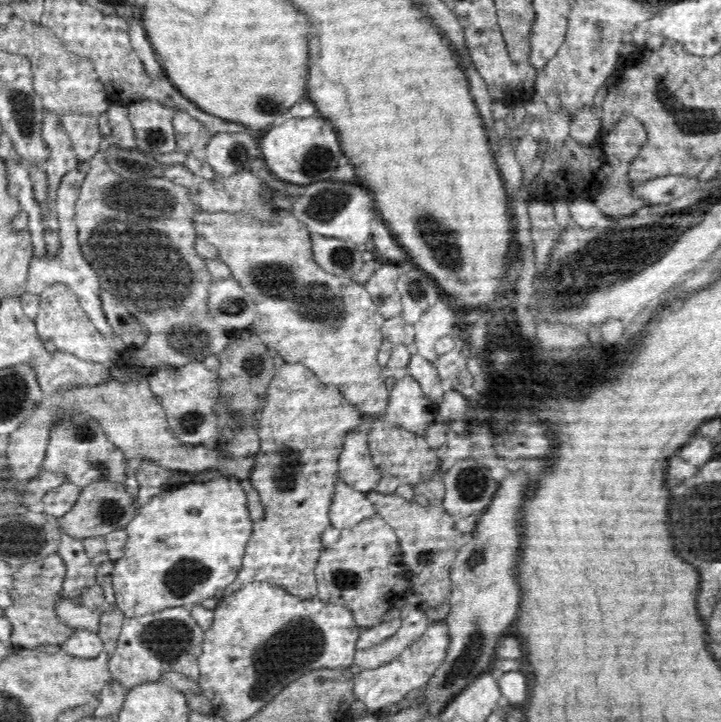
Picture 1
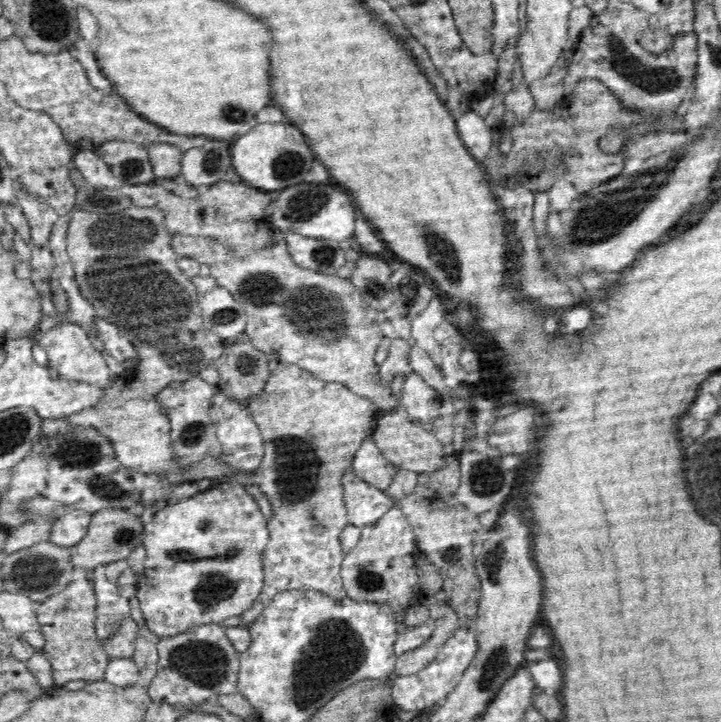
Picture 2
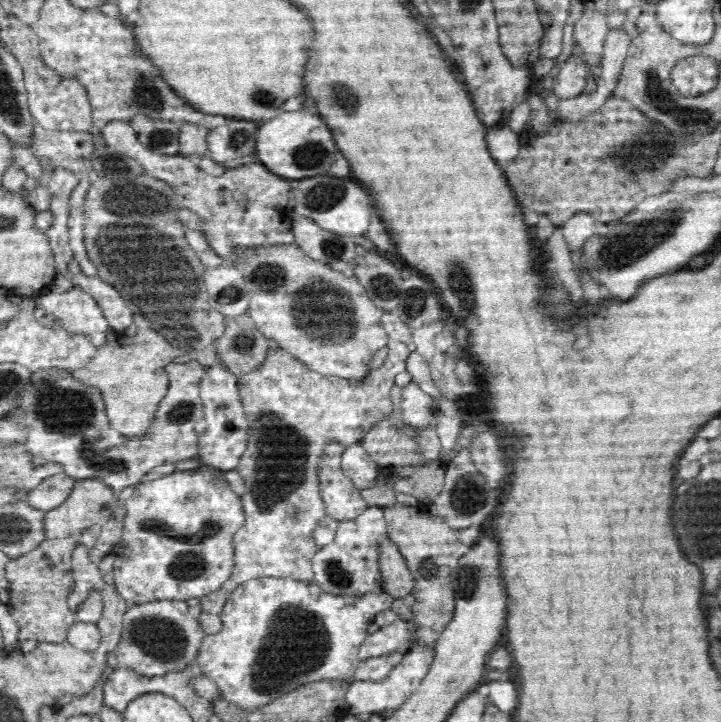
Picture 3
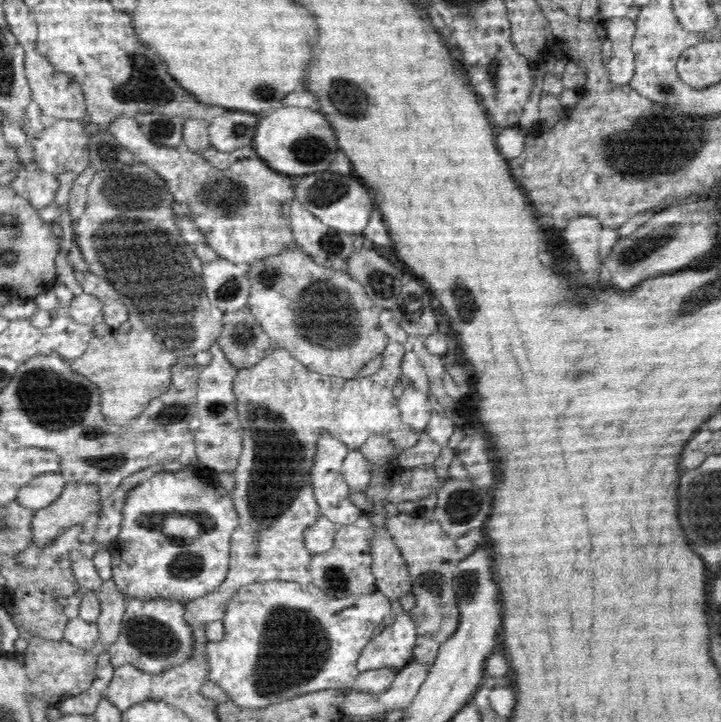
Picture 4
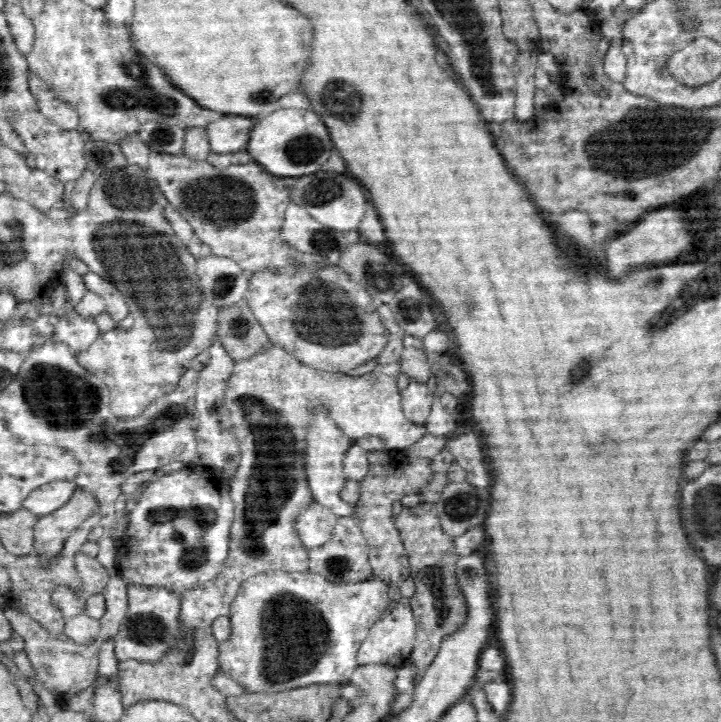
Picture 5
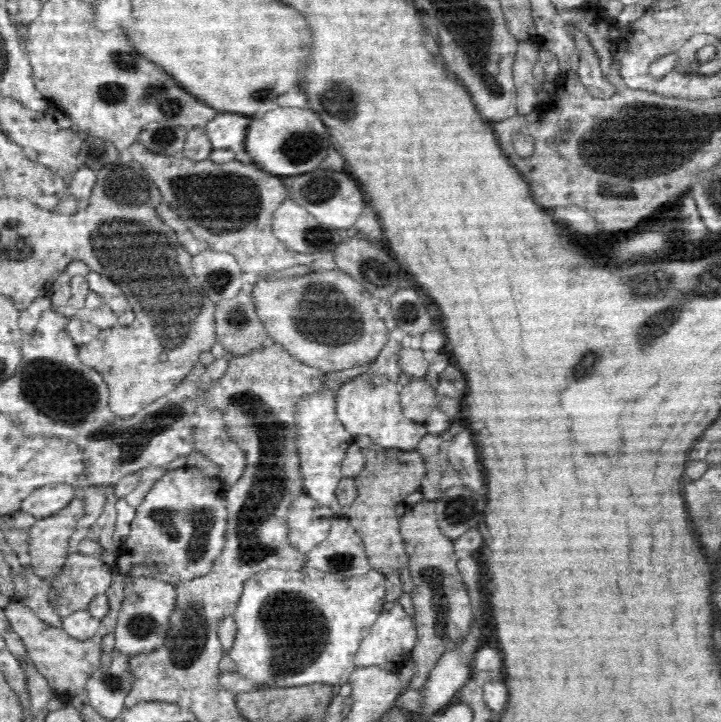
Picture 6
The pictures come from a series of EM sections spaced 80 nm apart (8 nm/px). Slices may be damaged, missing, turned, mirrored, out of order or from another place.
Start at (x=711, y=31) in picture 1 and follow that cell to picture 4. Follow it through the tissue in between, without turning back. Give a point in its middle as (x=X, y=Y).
(x=691, y=2)

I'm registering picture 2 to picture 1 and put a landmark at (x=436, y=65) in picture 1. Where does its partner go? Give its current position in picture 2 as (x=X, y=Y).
(x=398, y=73)

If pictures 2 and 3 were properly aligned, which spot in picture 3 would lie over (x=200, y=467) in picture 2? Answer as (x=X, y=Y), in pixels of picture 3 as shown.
(x=188, y=446)

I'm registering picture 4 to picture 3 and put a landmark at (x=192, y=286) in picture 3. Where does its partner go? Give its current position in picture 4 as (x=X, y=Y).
(x=193, y=285)

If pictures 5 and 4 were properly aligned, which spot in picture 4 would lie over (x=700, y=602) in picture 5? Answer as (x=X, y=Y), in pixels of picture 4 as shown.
(x=700, y=599)

